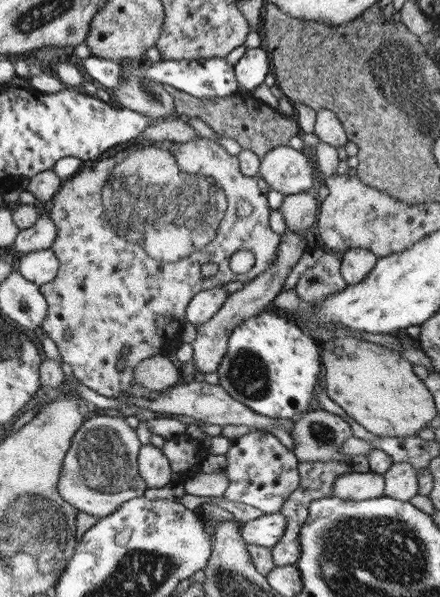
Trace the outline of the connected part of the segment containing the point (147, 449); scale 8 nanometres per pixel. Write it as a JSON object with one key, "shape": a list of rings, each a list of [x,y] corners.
{"shape":[[[151,443],[143,445],[139,450],[138,471],[147,488],[158,489],[176,481],[168,458],[161,452],[161,448]]]}

